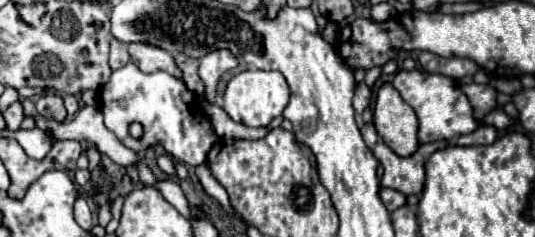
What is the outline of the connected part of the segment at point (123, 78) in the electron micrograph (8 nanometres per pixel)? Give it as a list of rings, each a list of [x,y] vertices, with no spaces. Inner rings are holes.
[[[129,62],[111,74],[109,82],[101,88],[99,98],[105,126],[113,130],[115,136],[131,150],[147,150],[153,144],[161,144],[175,160],[199,166],[207,160],[207,152],[217,140],[215,128],[201,112],[195,94],[183,84],[181,78],[167,72],[145,74],[133,62]],[[131,122],[143,124],[145,134],[141,140],[133,140],[129,136]]]

